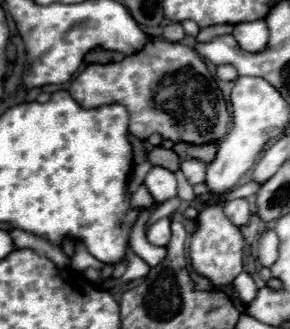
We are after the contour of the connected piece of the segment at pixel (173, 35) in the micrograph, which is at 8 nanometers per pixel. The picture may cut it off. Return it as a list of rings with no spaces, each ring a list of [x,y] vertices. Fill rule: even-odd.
[[[170,23],[170,25],[166,25],[166,27],[162,29],[162,37],[164,37],[166,41],[182,41],[184,29],[182,29],[180,23]]]

